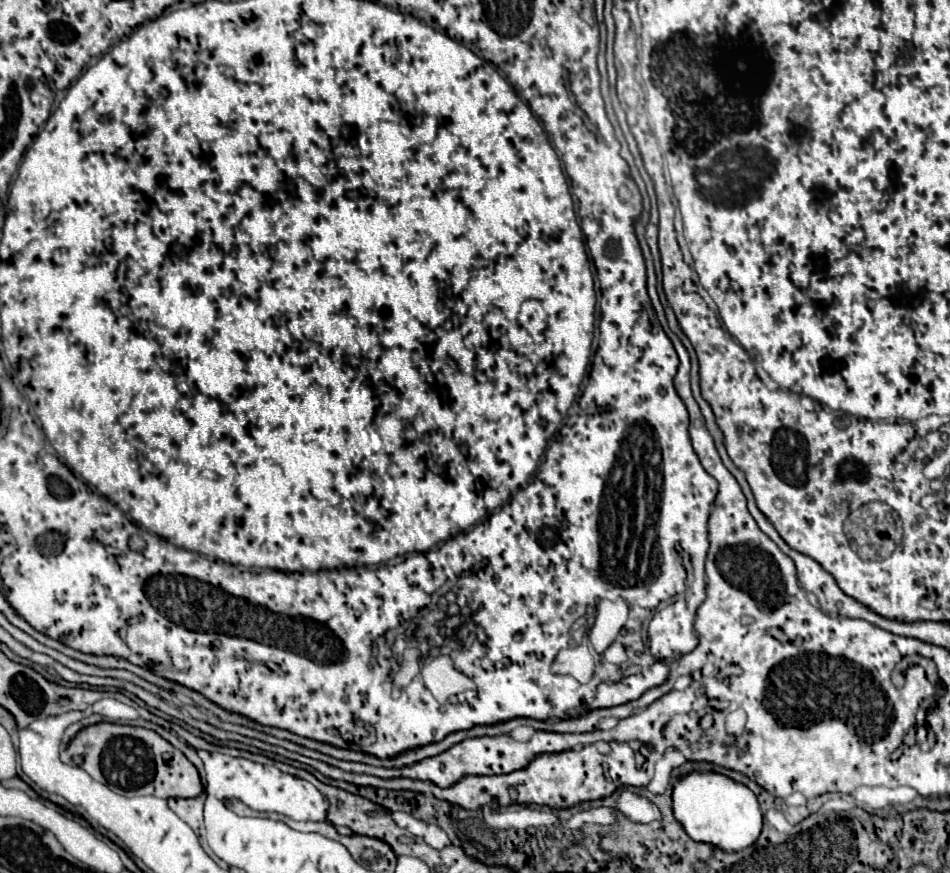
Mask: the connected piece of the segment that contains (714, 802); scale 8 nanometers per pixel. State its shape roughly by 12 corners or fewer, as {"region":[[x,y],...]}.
{"region":[[690,772],[672,790],[692,840],[738,852],[754,844],[754,792],[716,772]]}

